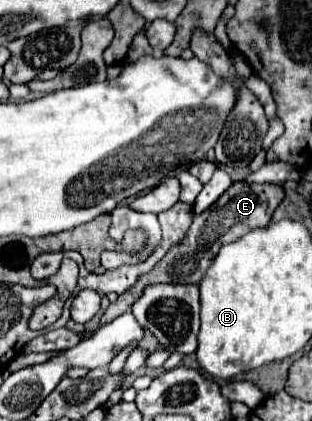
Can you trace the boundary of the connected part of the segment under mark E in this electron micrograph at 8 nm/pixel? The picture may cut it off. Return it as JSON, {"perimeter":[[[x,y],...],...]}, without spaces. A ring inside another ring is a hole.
{"perimeter":[[[234,182],[230,186],[230,190],[226,194],[222,194],[222,200],[218,200],[218,204],[214,204],[214,208],[210,208],[210,212],[202,212],[202,216],[194,218],[186,238],[180,244],[176,244],[174,248],[170,248],[166,252],[166,256],[152,268],[152,272],[142,274],[132,288],[128,288],[124,294],[120,294],[118,300],[106,308],[100,324],[112,322],[120,314],[124,314],[130,308],[130,304],[138,298],[138,292],[142,292],[142,288],[146,284],[158,284],[158,282],[198,284],[202,280],[202,276],[206,274],[206,270],[210,268],[210,264],[214,262],[216,254],[220,252],[220,246],[236,242],[238,238],[242,238],[246,232],[250,232],[254,228],[266,228],[280,202],[282,202],[282,186],[274,186],[274,184],[246,186],[244,182]]]}

